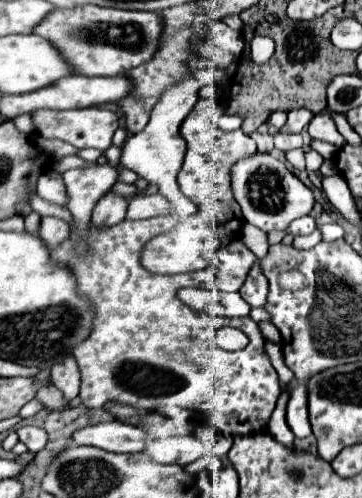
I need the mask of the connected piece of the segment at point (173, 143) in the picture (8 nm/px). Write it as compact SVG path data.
M217 66L189 72L183 80L179 80L177 84L173 84L171 88L167 88L163 92L163 98L155 104L155 108L151 112L149 124L139 134L129 136L123 144L121 166L137 172L141 178L155 184L159 188L159 194L171 202L173 212L179 216L189 216L195 212L195 204L191 200L187 200L177 186L177 172L179 172L179 168L183 164L183 156L185 156L185 140L179 136L179 126L187 118L187 114L193 110L195 102L199 100L201 86L221 84L227 80L229 80L227 72L223 68L217 68Z

